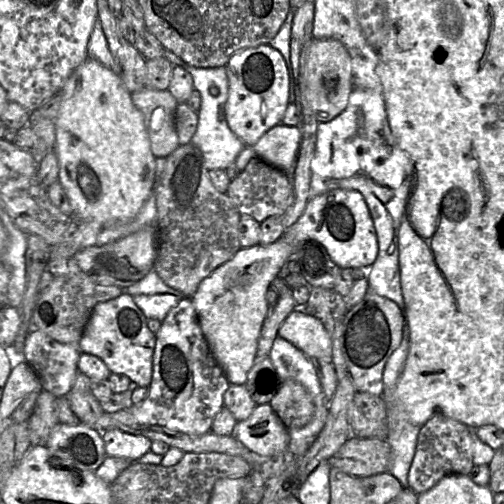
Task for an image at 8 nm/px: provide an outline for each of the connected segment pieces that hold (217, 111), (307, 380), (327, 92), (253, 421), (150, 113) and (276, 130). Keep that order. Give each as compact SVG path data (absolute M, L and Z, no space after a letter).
M165 49L165 57L173 66L180 66L191 74L194 89L196 89L201 96L201 105L197 112L198 125L190 143L200 149L204 165L208 170L226 169L235 162L237 156L245 146L245 144L230 130L225 119L225 103L228 98L226 67L197 68L187 64L168 49Z
M276 336L273 341L269 358L276 369L280 380L281 365L288 366L290 378L300 383L311 395L314 406L315 396L321 393L314 360L296 348L289 341Z
M312 39L300 67L300 91L318 123L327 123L345 110L352 91L352 67L345 46L336 39Z
M270 404L256 405L251 415L243 421L237 421L233 436L241 441L251 451L264 456L272 456L288 448L288 429L278 418Z
M146 87L131 93L133 103L143 113L151 150L155 157L168 157L179 147L175 129L178 101L169 90Z
M278 124L265 132L252 146L256 157L290 175L300 146L298 127Z

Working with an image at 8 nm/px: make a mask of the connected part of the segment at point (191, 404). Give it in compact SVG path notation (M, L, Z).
M181 298L179 303L170 309L161 322L159 331L155 334L155 343L149 394L142 402L124 410L128 410L138 423L160 425L187 434L209 432L215 415L224 405L224 393L230 383L210 352L191 298Z

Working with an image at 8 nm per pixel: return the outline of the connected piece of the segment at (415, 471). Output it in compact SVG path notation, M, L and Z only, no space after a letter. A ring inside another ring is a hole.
M436 414L420 429L415 455L408 473L408 487L421 494L451 474L468 475L474 467L471 430L465 424Z

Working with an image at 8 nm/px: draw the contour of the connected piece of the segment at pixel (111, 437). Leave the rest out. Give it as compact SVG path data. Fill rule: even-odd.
M110 429L102 433L105 452L109 457L126 458L130 461L138 460L151 449L152 441L143 436Z

